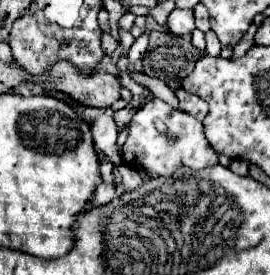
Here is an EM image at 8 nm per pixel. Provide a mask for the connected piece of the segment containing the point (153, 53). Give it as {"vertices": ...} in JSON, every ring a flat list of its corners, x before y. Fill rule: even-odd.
{"vertices":[[152,30,148,52,142,64,144,74,176,84,192,72,198,58,200,52,190,40,184,40,182,36,164,30]]}

